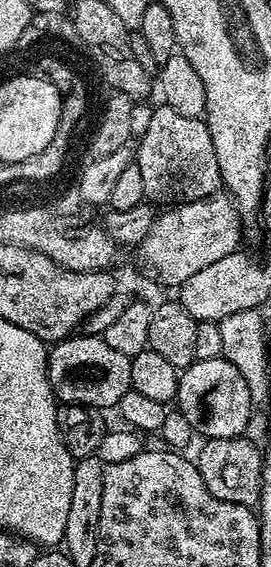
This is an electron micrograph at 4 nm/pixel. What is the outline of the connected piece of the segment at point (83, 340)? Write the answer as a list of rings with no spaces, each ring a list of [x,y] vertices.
[[[77,333],[52,344],[49,351],[49,384],[62,404],[113,409],[131,390],[131,358],[111,349],[102,336]]]

